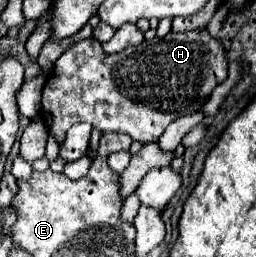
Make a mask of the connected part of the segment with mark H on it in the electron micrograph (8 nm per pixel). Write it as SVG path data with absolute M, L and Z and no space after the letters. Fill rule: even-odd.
M205 28L181 34L169 32L165 38L159 38L157 42L141 42L139 46L129 46L119 54L105 54L101 42L89 38L71 46L57 60L53 76L49 74L43 90L39 116L45 120L47 130L57 138L59 144L65 140L65 132L77 122L87 122L99 132L113 132L113 130L125 132L141 144L157 142L159 136L165 132L165 128L171 124L171 120L199 112L201 104L205 104L215 86L221 84L225 78L227 78L225 48Z

